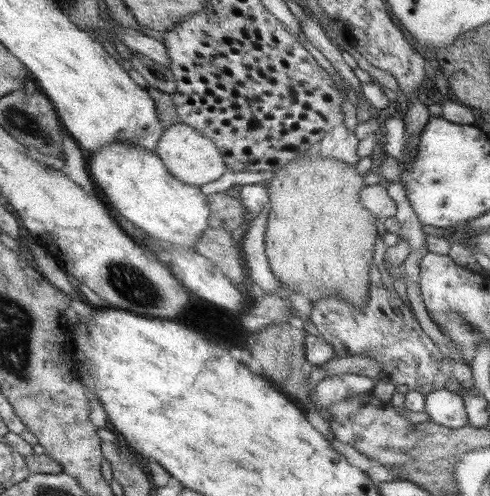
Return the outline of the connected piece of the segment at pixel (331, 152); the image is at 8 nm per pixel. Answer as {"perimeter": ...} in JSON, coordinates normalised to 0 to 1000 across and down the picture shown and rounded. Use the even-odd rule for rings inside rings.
{"perimeter":[[[696,242],[653,282],[647,290],[647,302],[657,319],[684,319],[712,333],[722,333],[737,321],[729,308],[731,288],[731,276],[710,264]]]}

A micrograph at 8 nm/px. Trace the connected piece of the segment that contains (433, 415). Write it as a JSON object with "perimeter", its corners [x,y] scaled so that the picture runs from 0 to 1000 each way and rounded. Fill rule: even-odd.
{"perimeter":[[[912,784],[869,796],[863,829],[882,851],[910,863],[943,863],[957,855],[947,804]]]}

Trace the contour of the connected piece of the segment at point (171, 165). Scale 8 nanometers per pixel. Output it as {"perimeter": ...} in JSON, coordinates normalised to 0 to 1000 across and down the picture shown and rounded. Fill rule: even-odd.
{"perimeter":[[[363,244],[337,260],[322,280],[316,308],[333,323],[343,347],[384,375],[424,371],[445,363],[463,345],[459,321],[435,282],[373,246]]]}

